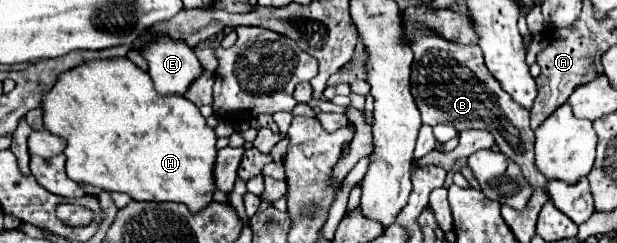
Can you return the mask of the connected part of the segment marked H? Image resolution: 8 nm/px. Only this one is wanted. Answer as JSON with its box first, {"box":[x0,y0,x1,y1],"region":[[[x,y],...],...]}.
{"box":[43,58,217,212],"region":[[[129,58],[87,60],[63,74],[51,92],[43,96],[43,124],[51,134],[67,142],[67,174],[79,184],[91,184],[101,190],[125,192],[143,202],[183,202],[191,212],[199,212],[213,200],[213,164],[217,156],[215,134],[205,124],[199,108],[183,98],[163,98],[151,82],[151,76]]]}

